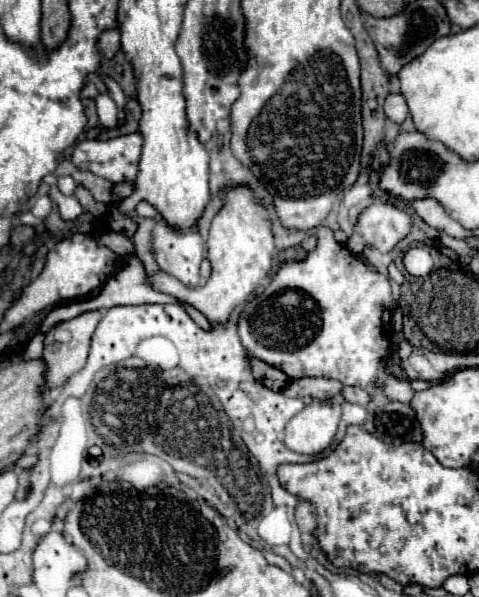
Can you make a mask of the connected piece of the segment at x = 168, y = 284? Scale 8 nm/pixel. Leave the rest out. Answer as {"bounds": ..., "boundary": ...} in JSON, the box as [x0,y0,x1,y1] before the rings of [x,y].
{"bounds":[148,189,274,323],"boundary":[[[232,189],[226,195],[224,207],[212,221],[208,237],[208,259],[212,263],[212,275],[204,287],[198,289],[178,289],[178,281],[168,273],[158,271],[148,277],[152,289],[176,297],[180,303],[198,309],[210,323],[226,323],[232,309],[246,303],[248,297],[258,289],[260,281],[270,273],[274,253],[272,223],[268,219],[266,207],[252,195],[250,189]]]}

